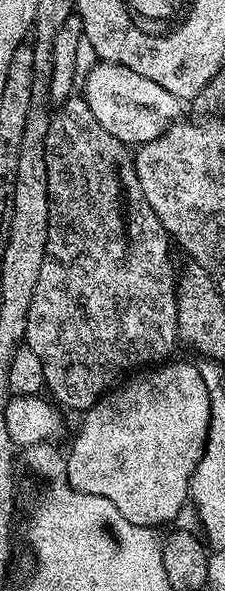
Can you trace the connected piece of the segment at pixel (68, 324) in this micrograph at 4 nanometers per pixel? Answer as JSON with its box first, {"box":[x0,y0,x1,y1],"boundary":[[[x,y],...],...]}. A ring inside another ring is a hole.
{"box":[25,97,179,413],"boundary":[[[71,97],[61,100],[62,107],[51,114],[46,138],[46,160],[48,161],[48,201],[50,202],[50,220],[48,221],[48,249],[44,257],[44,269],[40,269],[40,281],[36,281],[36,293],[32,297],[32,305],[28,309],[28,325],[26,326],[25,346],[36,357],[40,357],[40,365],[44,365],[46,378],[45,390],[52,396],[55,404],[63,408],[71,407],[77,413],[85,413],[99,402],[98,398],[117,381],[121,375],[129,376],[139,369],[161,364],[169,360],[174,346],[179,346],[178,337],[178,293],[176,290],[176,274],[174,263],[170,260],[172,240],[166,234],[164,225],[160,225],[160,217],[144,201],[144,193],[140,189],[140,181],[136,177],[136,169],[131,152],[126,144],[100,125],[92,115],[92,110],[82,97]]]}

